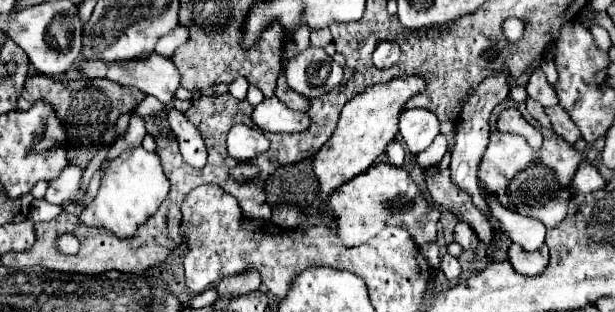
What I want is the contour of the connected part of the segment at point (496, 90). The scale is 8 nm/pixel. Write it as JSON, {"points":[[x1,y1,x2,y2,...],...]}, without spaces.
{"points":[[491,76,491,80,483,80,477,90,473,92,473,96,467,100,467,104,461,110,459,122,457,122,457,136,455,136,455,148,451,152,451,180,453,184,457,184,457,188,461,188,463,192,467,192,473,200,473,204,489,218,489,222,493,224,493,228,501,230,501,224,497,220,491,218,491,210,483,198,483,194,479,192,477,186,477,170,481,164,481,158,487,150,489,144,489,116,493,112,493,108,497,104,501,104,505,98,509,96,509,84,507,84,507,76]]}

